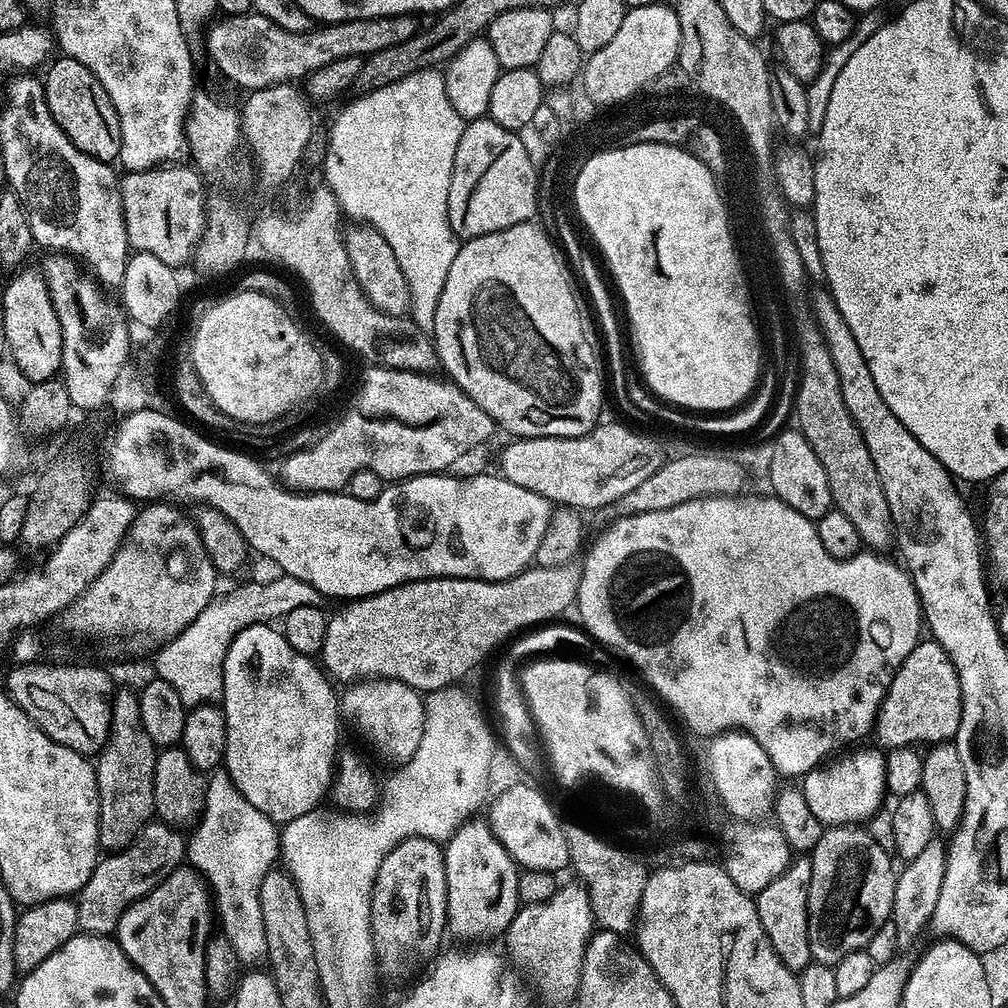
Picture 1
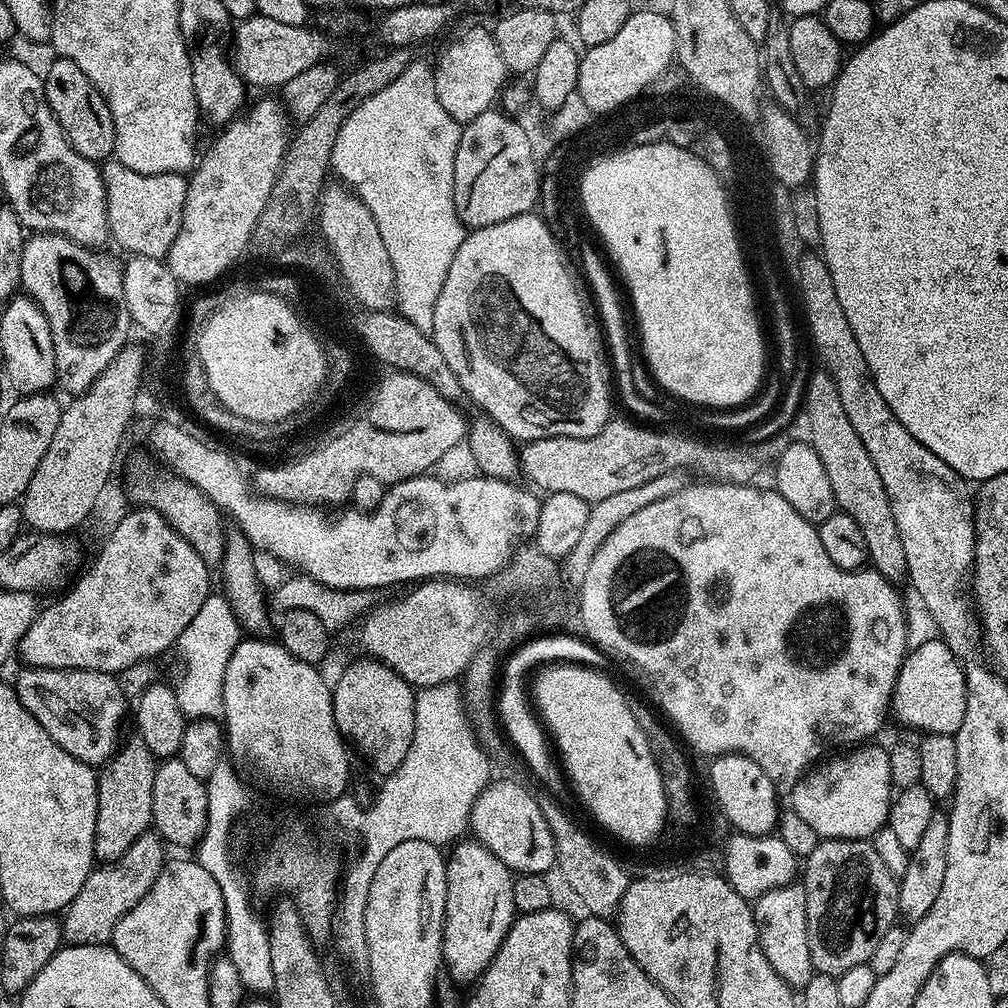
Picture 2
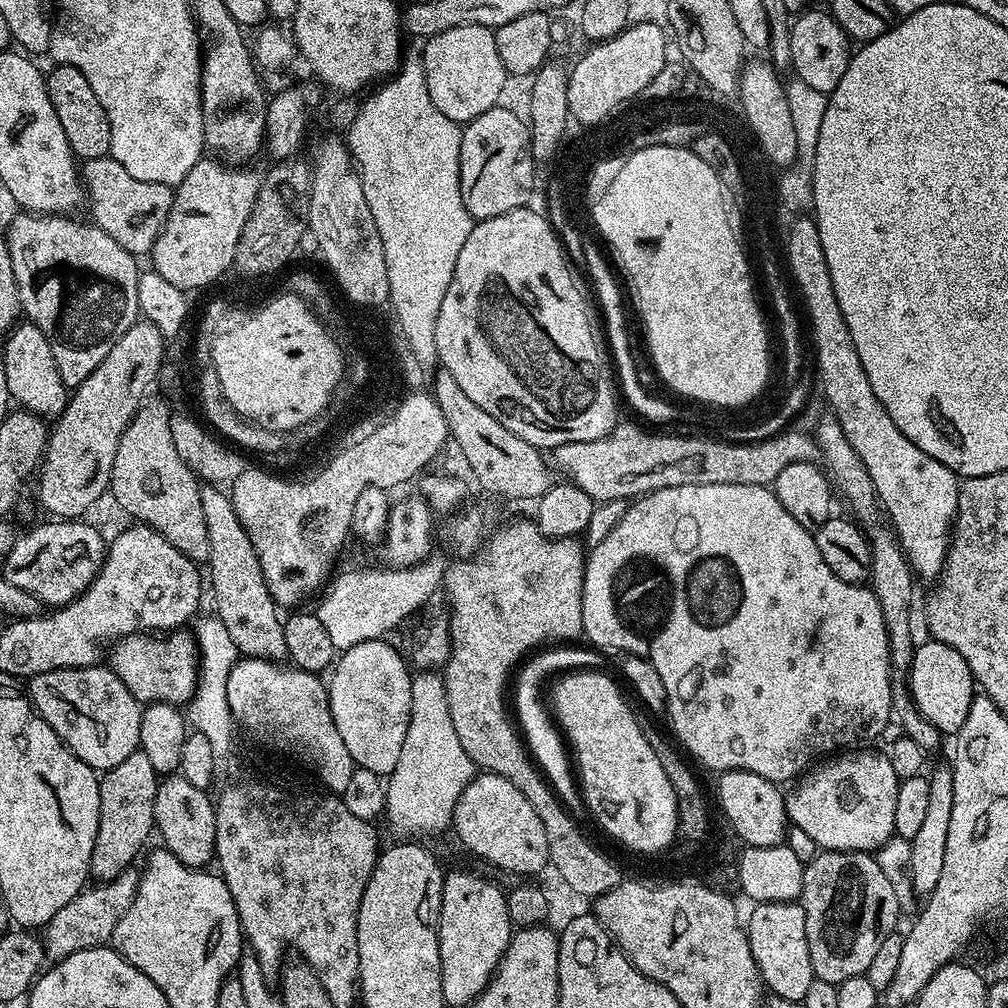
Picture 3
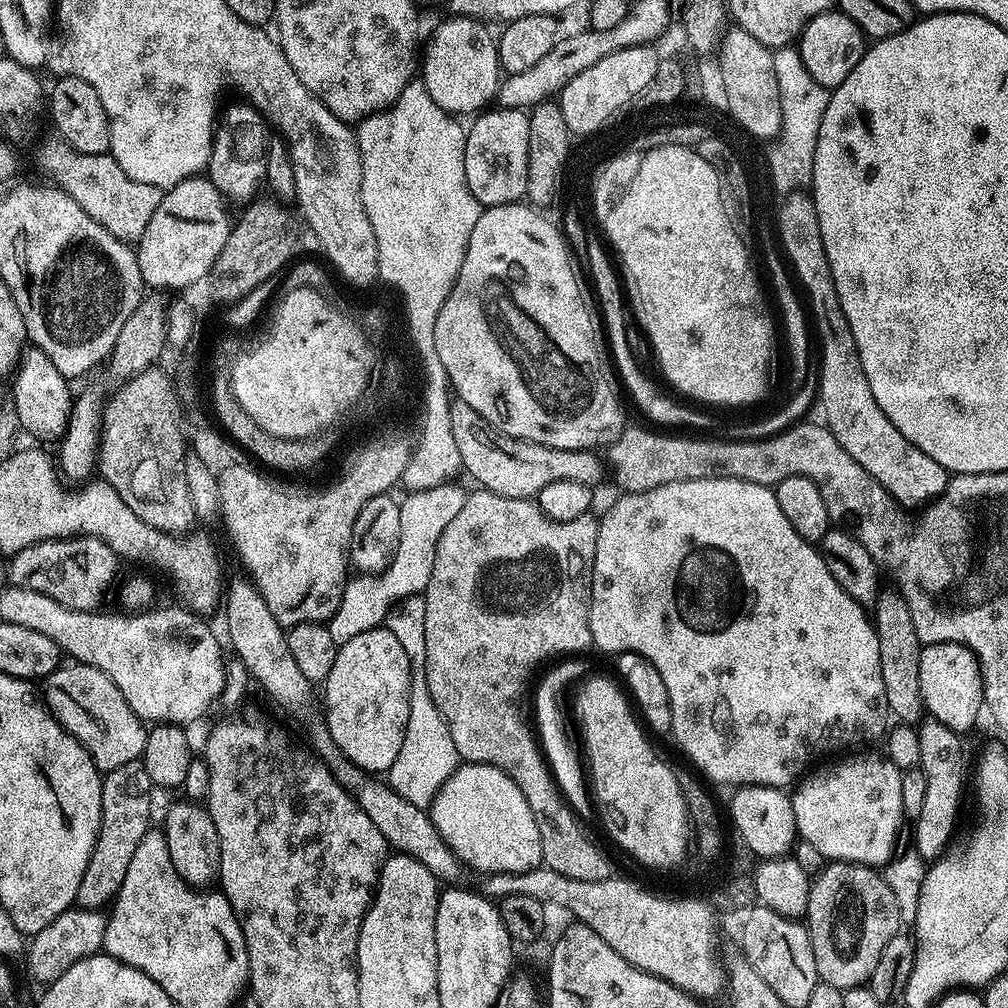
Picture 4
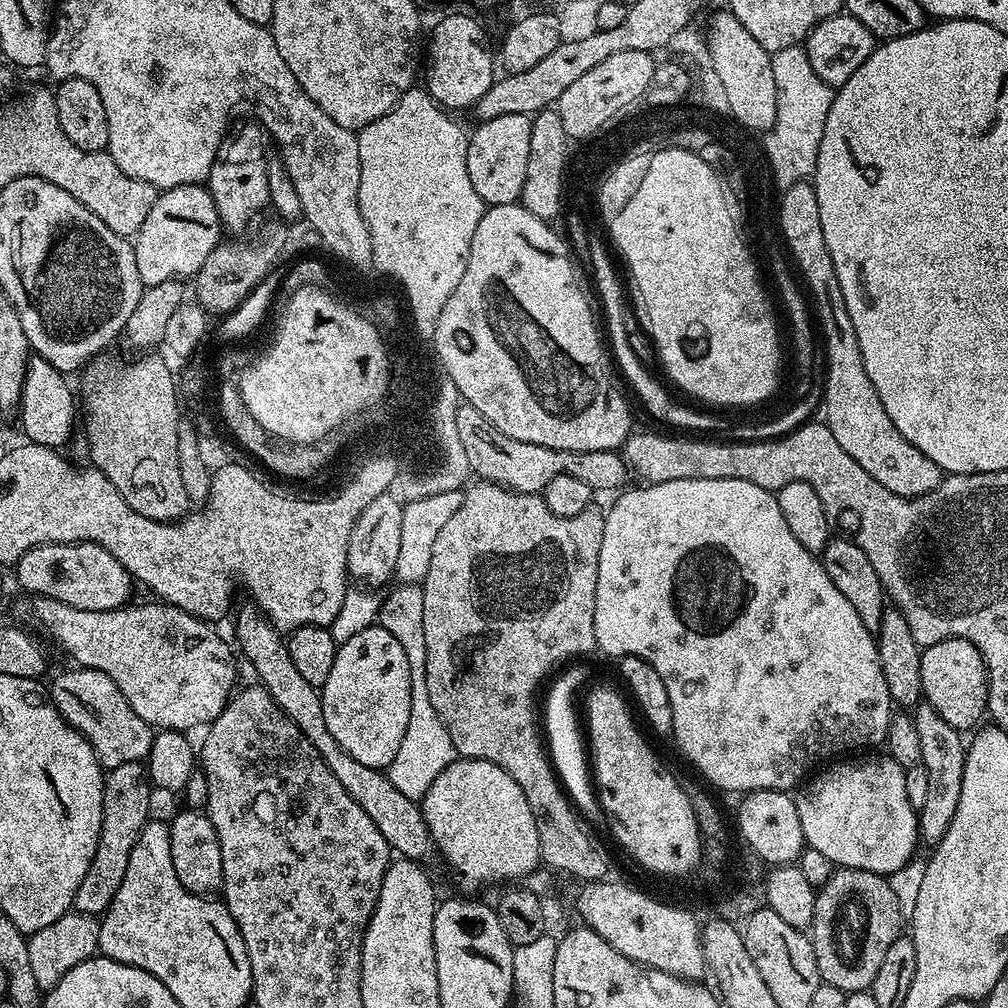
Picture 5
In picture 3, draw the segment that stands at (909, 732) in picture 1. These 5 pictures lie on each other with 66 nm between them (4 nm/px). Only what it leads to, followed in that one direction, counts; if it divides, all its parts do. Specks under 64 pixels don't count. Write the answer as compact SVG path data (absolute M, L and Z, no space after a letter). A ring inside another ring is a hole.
M931 638L925 641L921 648L919 645L912 653L912 668L908 671L908 689L912 692L912 701L916 704L916 709L941 734L955 734L962 726L962 722L966 722L966 714L970 714L974 695L972 671L966 658L962 658L962 654L954 650L954 646L946 646Z

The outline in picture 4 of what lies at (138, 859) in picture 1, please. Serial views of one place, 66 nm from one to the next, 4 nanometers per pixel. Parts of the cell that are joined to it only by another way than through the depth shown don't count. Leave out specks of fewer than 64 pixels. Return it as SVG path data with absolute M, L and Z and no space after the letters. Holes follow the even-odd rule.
M73 906L66 909L50 926L38 930L26 944L26 955L28 954L28 968L36 980L41 980L41 985L47 986L53 980L58 979L74 962L78 962L87 956L97 955L104 947L104 935L108 917L103 911L95 908L82 908Z

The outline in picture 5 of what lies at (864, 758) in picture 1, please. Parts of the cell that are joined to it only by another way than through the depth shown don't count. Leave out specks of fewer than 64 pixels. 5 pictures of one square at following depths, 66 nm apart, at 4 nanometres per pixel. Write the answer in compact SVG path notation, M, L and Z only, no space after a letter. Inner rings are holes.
M881 754L877 760L860 760L857 764L840 763L844 762L829 763L825 767L829 768L821 776L813 775L799 789L800 796L795 797L804 843L814 850L822 850L833 865L877 872L879 876L887 878L891 872L906 866L906 862L913 859L915 852L912 851L918 843L918 812L910 806L910 798L906 798L905 768L887 754Z

